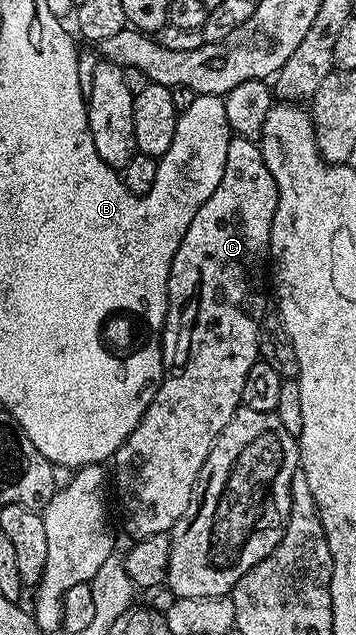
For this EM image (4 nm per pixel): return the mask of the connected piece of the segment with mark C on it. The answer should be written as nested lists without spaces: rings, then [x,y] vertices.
[[[231,136],[228,143],[228,159],[224,159],[224,175],[220,179],[220,187],[216,187],[216,191],[212,191],[212,199],[208,199],[208,203],[204,203],[204,207],[200,207],[200,211],[196,211],[196,219],[192,219],[192,223],[174,256],[174,266],[170,272],[171,278],[175,282],[198,281],[198,290],[191,297],[182,297],[179,301],[177,298],[177,308],[178,305],[182,308],[182,318],[178,321],[178,329],[182,333],[178,333],[174,337],[174,354],[170,357],[171,369],[167,368],[165,370],[160,387],[156,391],[148,411],[144,411],[144,415],[140,419],[140,423],[136,423],[132,435],[128,435],[128,439],[114,452],[112,458],[112,466],[114,465],[112,481],[113,484],[114,481],[118,484],[118,497],[122,500],[123,505],[122,521],[126,524],[126,533],[130,536],[130,539],[141,539],[152,535],[160,535],[161,533],[169,534],[173,530],[175,523],[186,514],[190,502],[194,499],[194,487],[198,483],[198,476],[216,443],[216,439],[220,435],[220,431],[224,431],[224,427],[228,427],[232,415],[236,415],[236,411],[242,405],[244,379],[248,379],[248,371],[252,371],[252,367],[260,360],[258,336],[260,335],[262,318],[267,316],[268,313],[268,309],[266,309],[268,254],[270,251],[272,219],[276,215],[277,202],[276,179],[272,179],[272,171],[268,171],[268,167],[264,163],[264,155],[259,142],[248,137]]]

